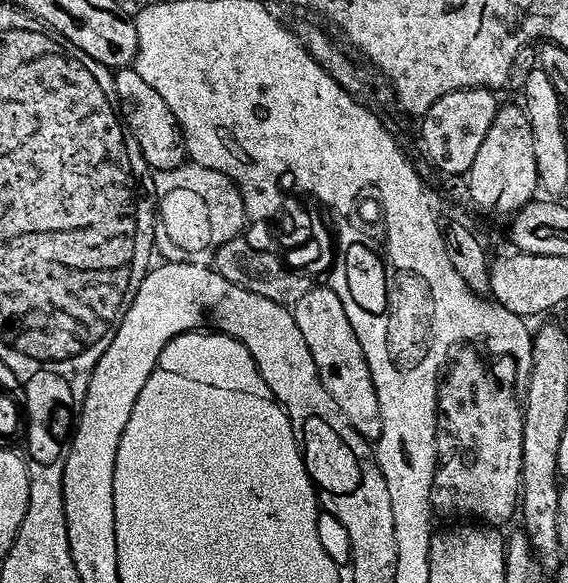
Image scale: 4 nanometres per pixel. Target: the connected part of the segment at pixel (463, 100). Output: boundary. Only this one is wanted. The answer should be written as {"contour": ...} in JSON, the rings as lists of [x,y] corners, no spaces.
{"contour":[[[466,89],[450,92],[436,100],[421,115],[420,136],[427,154],[443,175],[469,173],[480,144],[487,135],[498,111],[495,94],[491,89]]]}

